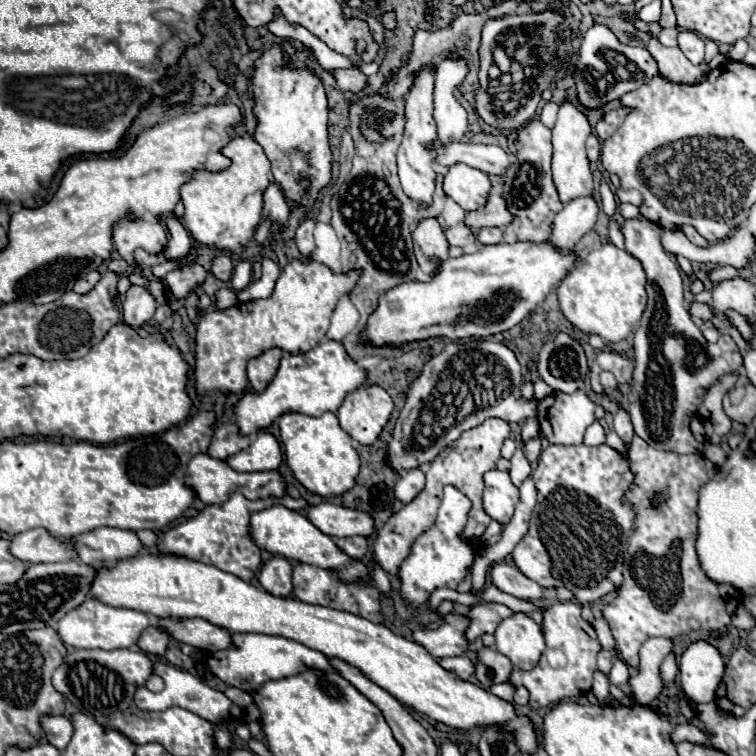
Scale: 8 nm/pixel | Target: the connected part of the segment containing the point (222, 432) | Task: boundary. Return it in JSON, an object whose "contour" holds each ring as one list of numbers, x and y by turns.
{"contour":[[226,423,222,427,218,427,212,435,210,447,208,447,208,455,220,461,226,461,228,457,240,453,244,447,250,445,250,437,242,437,238,433,238,427,234,423]]}

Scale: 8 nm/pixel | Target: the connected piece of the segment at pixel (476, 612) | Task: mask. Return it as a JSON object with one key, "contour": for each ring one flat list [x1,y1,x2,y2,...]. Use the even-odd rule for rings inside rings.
{"contour":[[476,603,466,613,466,617,470,619,470,625,468,625,464,637,468,641,474,641,482,633,494,633,496,625,502,619,510,617,510,615,512,615,512,609,508,609,506,605,500,605,500,603]]}

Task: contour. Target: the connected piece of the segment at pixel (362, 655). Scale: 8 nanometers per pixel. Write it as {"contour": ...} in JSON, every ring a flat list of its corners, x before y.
{"contour":[[142,553,134,559,126,559,116,563,114,567,100,567,98,569,98,577,92,585,92,597,112,605,112,607,126,607,126,609,136,609,136,611,144,611,144,613,152,613,156,617,202,617,230,633,266,633,266,635,282,635,288,637,292,641,298,641,310,649,316,649,320,653,324,653,326,657,340,657,346,663,358,667,370,681,374,681,376,685,380,685,382,689,386,689,390,695,394,695,400,703,414,707,416,711,428,715,434,721,440,721,452,729,472,729,472,727,484,727,484,725,492,725,492,723,500,723,504,729,508,729,510,733,514,733,516,743,520,747,522,753,534,753,536,751,536,735,532,729,532,723,528,717,516,715,512,703,492,695,490,691,484,691,482,687,468,683,468,681,460,681,456,675,452,675,450,671,442,669,438,665,436,659,432,659,432,655,428,655,428,651,424,651,424,647,420,647,414,641,408,641,400,635,394,635,388,627,384,625,376,625,364,617,352,615,352,613,344,613,344,611,336,611,330,607,320,607,320,605,308,605,302,603,298,599,282,599,282,597,274,597,268,591,256,589,254,585,242,581,240,577,220,571,214,565,206,565,200,561,192,561,186,557,176,559,174,555,148,555]]}

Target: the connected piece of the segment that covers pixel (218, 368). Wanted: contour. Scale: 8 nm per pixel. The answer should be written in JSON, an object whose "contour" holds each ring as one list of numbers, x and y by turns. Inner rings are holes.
{"contour":[[292,259,280,273,274,293,268,299,256,299,248,303,238,303,226,311,212,311,202,313,196,329,196,389,198,393,210,393,214,389,218,391,230,391,230,393,242,393,246,389,248,377,246,377,246,365,252,357,258,357,266,349,278,347,288,353,304,353,310,351,320,343,320,339,326,337,326,331,330,327,330,317,340,301,340,297,348,295,360,279,360,269,352,269,348,273,334,273,330,267,316,259]]}

